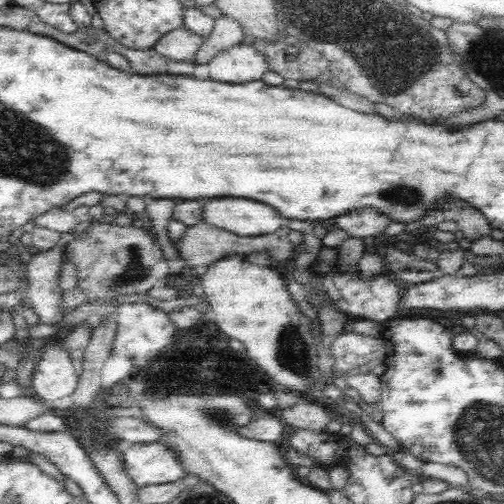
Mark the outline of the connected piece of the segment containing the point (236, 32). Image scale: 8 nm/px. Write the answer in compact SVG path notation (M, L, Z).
M218 13L215 16L213 31L196 53L195 61L198 65L210 62L223 50L241 44L245 35L244 29L238 21L223 13Z

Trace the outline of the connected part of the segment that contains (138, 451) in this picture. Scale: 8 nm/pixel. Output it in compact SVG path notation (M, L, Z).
M160 441L131 445L123 463L136 486L176 483L187 475L179 454Z

